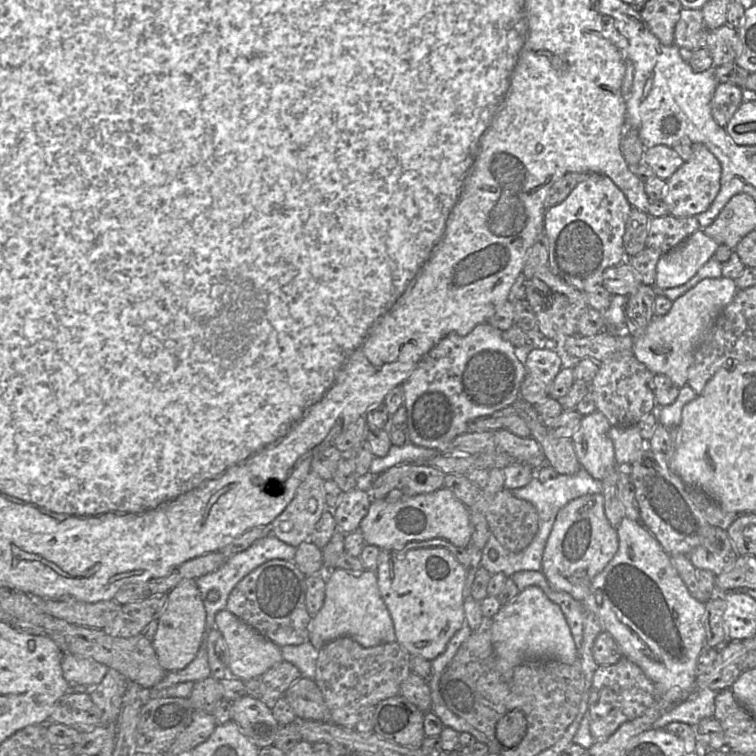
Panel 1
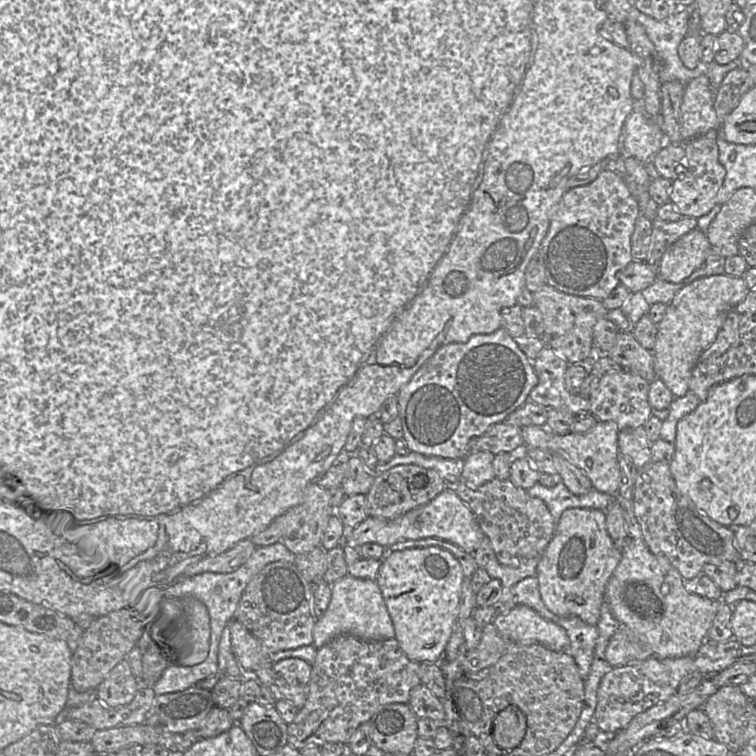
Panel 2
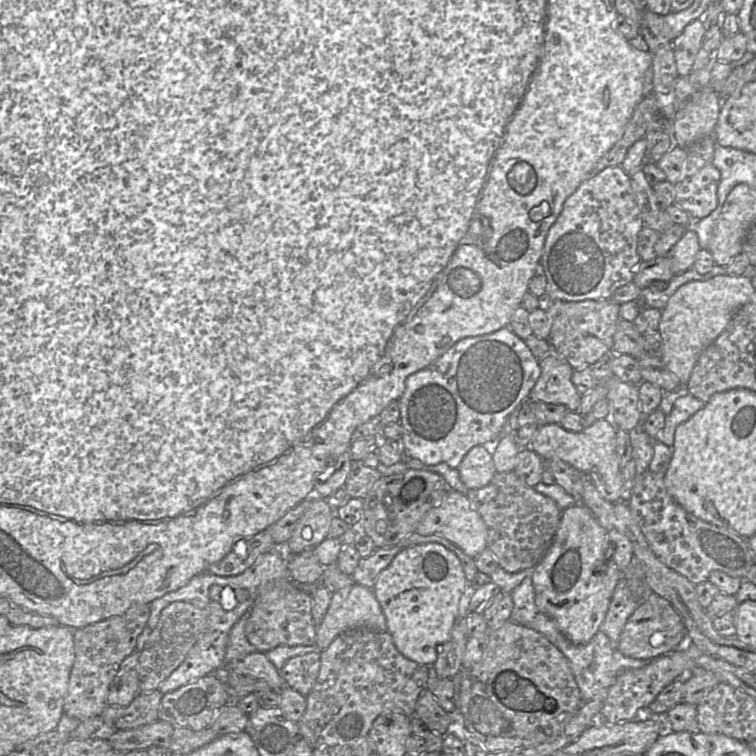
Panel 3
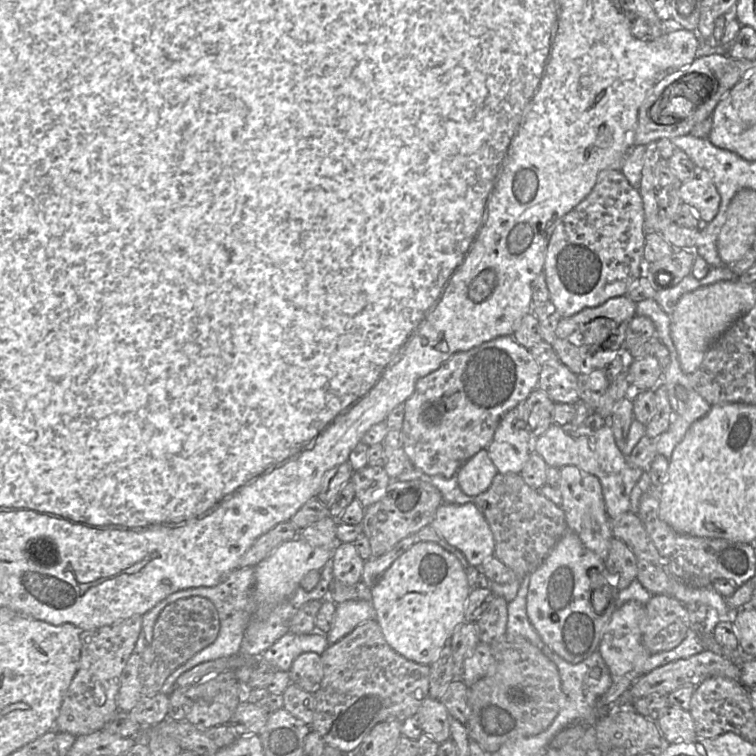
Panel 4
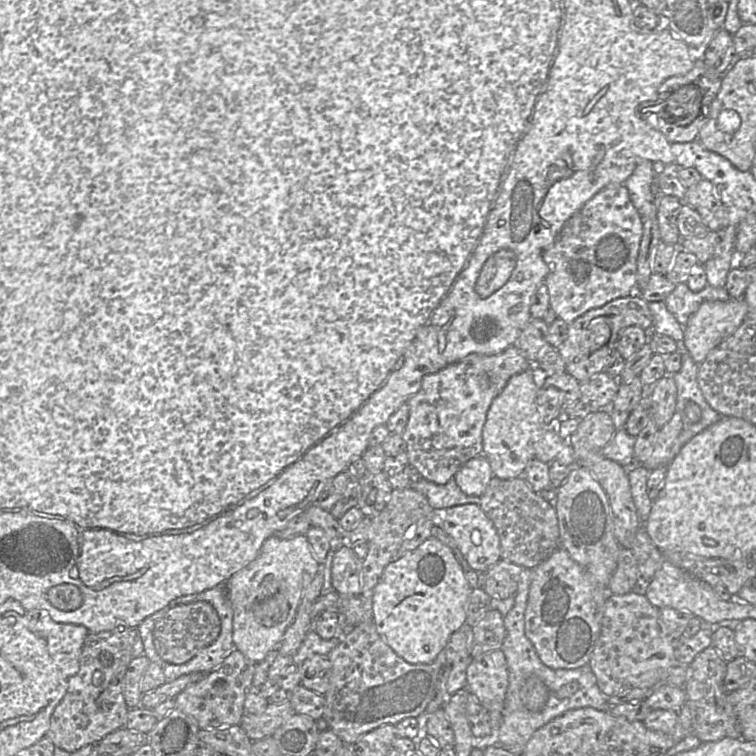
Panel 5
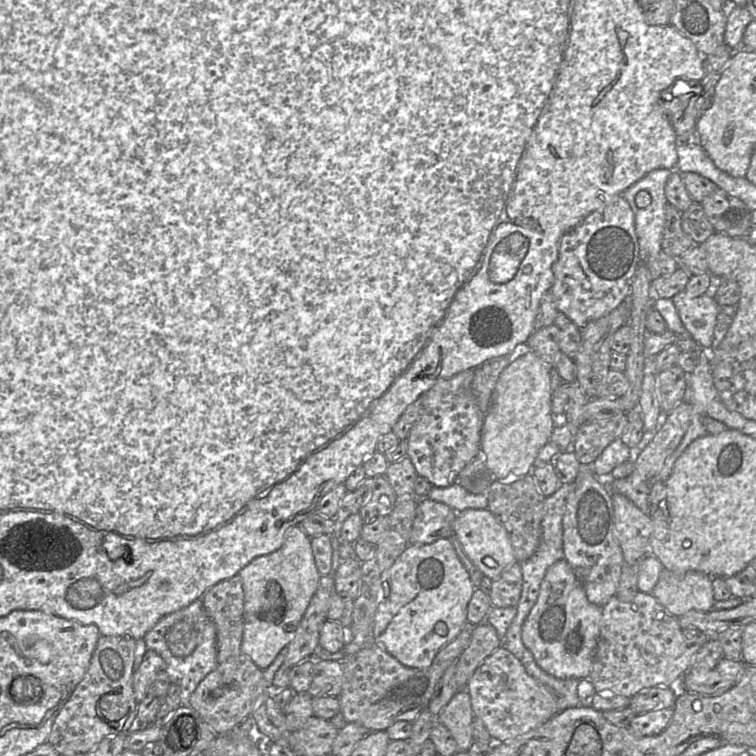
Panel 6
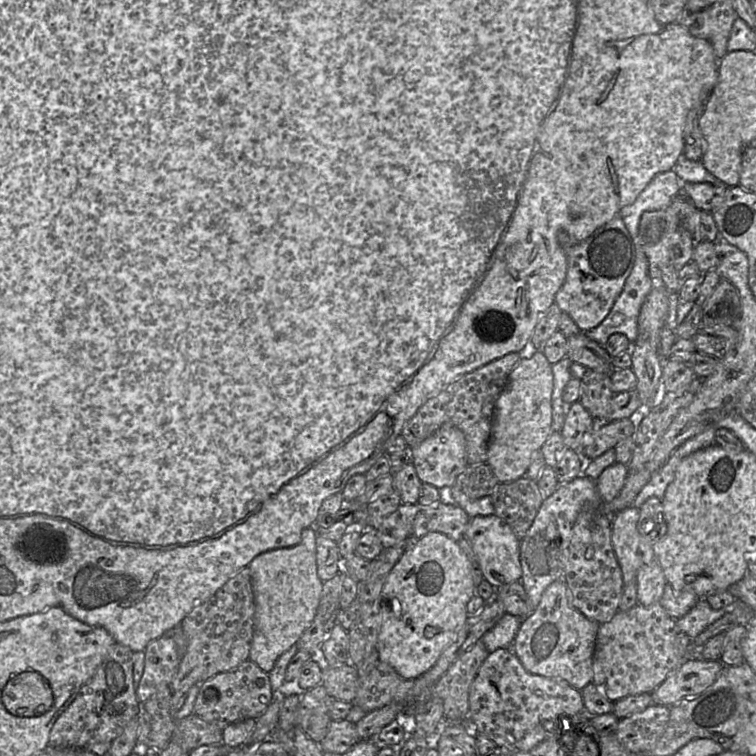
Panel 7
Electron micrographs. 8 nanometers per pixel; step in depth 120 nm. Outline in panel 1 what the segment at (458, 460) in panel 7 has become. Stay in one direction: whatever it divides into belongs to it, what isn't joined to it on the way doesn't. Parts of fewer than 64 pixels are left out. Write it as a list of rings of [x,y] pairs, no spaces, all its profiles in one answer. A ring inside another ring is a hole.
[[[488,322],[478,324],[466,336],[456,333],[447,335],[419,361],[402,384],[403,405],[407,410],[408,443],[442,453],[456,437],[467,433],[472,421],[490,416],[518,400],[525,375],[522,352],[506,341],[501,331]]]

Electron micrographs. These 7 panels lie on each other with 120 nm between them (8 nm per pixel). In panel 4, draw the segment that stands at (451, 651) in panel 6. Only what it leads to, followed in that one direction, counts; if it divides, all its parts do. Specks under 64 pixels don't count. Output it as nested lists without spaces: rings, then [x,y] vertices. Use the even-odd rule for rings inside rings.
[[[375,620],[363,622],[341,640],[329,645],[321,659],[323,678],[319,689],[314,693],[315,712],[310,728],[321,736],[326,745],[343,754],[358,750],[376,724],[388,719],[403,722],[414,716],[423,700],[429,696],[430,665],[418,664],[396,653],[386,642]]]

